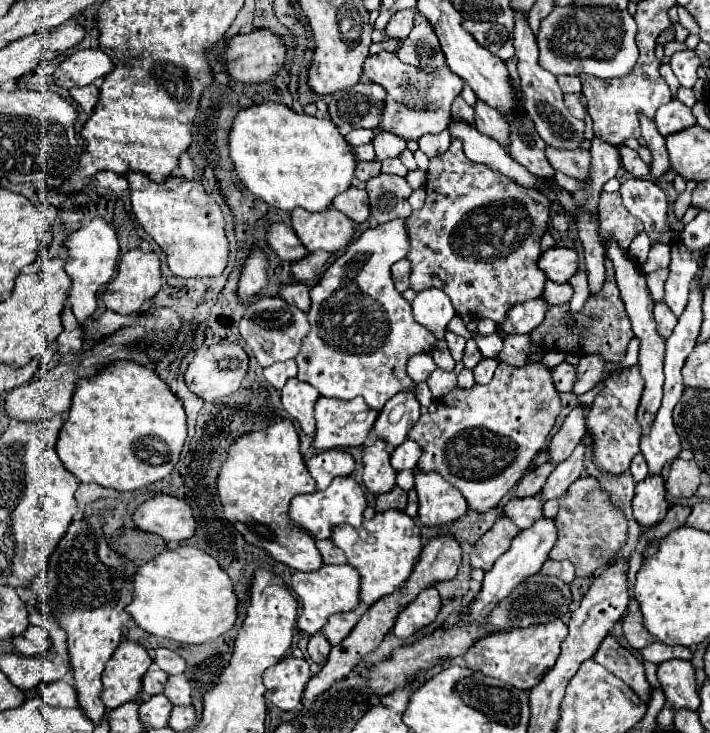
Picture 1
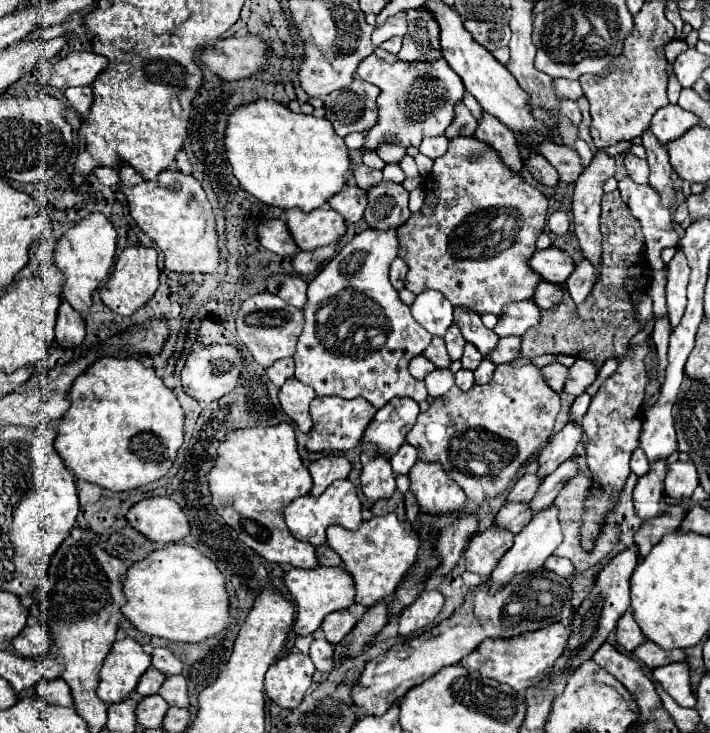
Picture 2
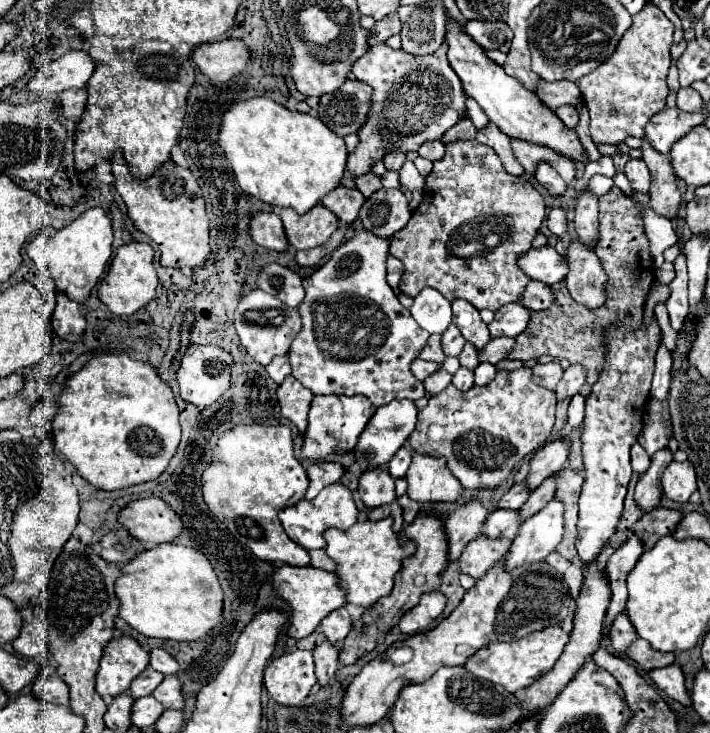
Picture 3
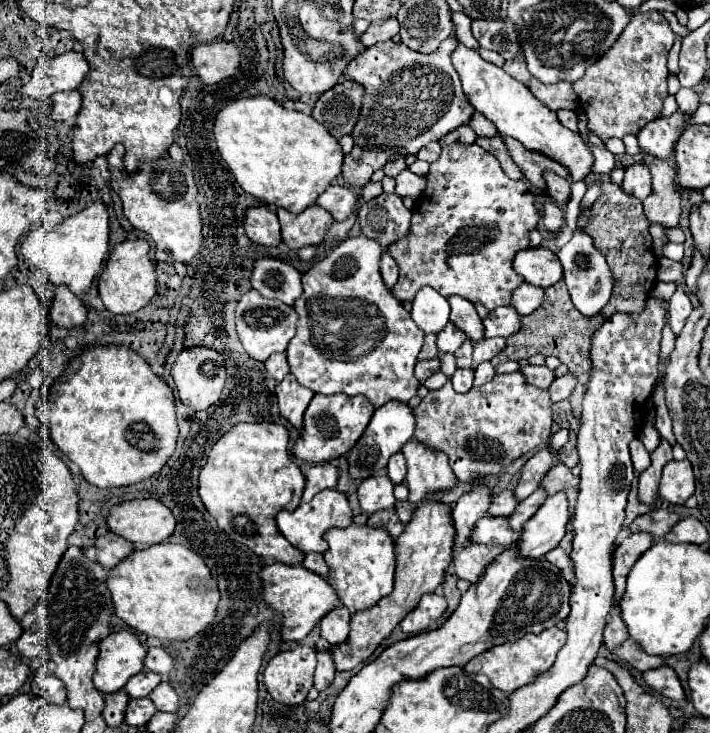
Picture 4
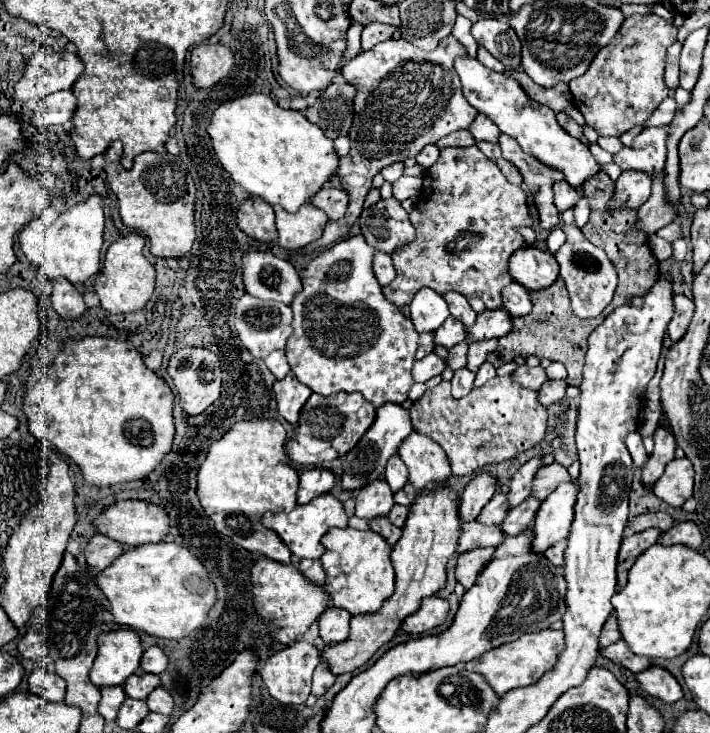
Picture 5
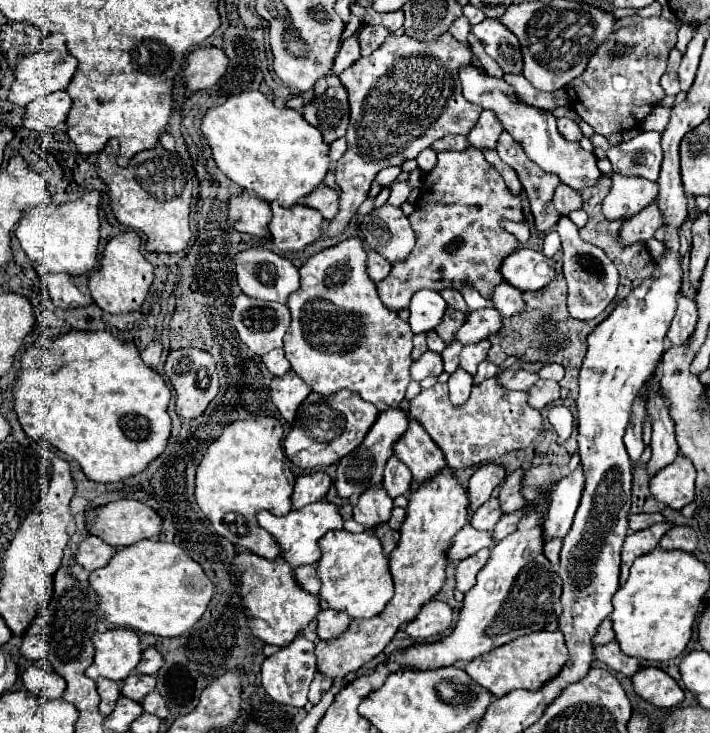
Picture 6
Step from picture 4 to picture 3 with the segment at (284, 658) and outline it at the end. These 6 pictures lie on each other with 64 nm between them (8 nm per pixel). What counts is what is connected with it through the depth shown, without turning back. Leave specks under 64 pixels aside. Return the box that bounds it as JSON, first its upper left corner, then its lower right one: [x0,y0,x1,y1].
[264,650,316,706]

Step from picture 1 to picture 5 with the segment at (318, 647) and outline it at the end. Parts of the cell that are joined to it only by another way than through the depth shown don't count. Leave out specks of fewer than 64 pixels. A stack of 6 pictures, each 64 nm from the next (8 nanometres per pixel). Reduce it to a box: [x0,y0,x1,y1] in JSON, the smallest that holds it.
[312,662,334,698]

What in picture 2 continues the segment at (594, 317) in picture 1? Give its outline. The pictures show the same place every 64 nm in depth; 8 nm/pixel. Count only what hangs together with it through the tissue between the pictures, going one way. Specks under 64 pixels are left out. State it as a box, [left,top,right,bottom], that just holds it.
[520,190,652,370]

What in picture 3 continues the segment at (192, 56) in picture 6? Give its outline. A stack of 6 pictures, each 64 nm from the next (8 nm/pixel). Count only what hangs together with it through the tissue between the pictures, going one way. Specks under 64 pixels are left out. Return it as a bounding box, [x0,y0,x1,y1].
[194,40,250,82]

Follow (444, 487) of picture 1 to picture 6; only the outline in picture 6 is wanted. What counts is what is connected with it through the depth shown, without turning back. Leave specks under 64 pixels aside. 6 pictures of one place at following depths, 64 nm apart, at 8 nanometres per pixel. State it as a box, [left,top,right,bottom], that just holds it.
[394,414,446,482]

